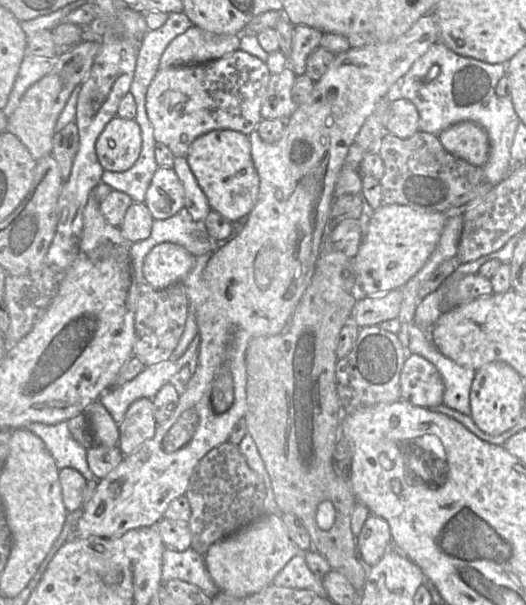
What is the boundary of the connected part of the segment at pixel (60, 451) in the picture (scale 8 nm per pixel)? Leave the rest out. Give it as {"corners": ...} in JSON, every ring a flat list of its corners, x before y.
{"corners":[[66,421,52,425,33,422,25,428,42,439,59,470,73,468,87,481,95,479,87,462,87,449,73,438]]}

